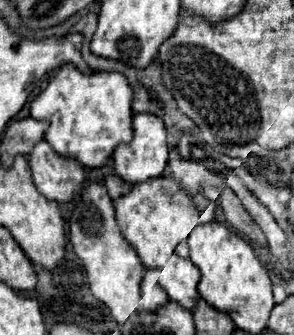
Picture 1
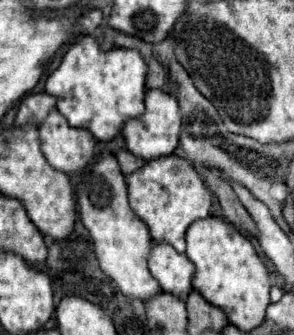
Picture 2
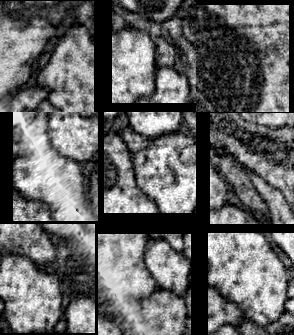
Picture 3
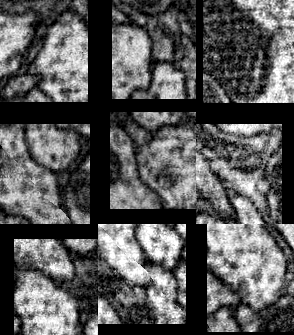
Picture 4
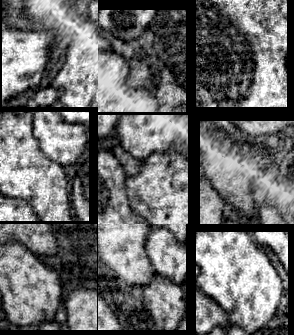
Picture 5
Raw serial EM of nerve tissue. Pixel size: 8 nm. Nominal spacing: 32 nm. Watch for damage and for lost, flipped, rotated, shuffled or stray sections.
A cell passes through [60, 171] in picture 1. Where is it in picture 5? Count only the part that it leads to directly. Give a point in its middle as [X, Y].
[64, 143]

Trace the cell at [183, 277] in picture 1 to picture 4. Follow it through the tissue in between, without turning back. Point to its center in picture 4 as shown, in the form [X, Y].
[163, 246]

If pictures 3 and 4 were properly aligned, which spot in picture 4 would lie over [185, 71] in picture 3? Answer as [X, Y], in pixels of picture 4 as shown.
[183, 65]

